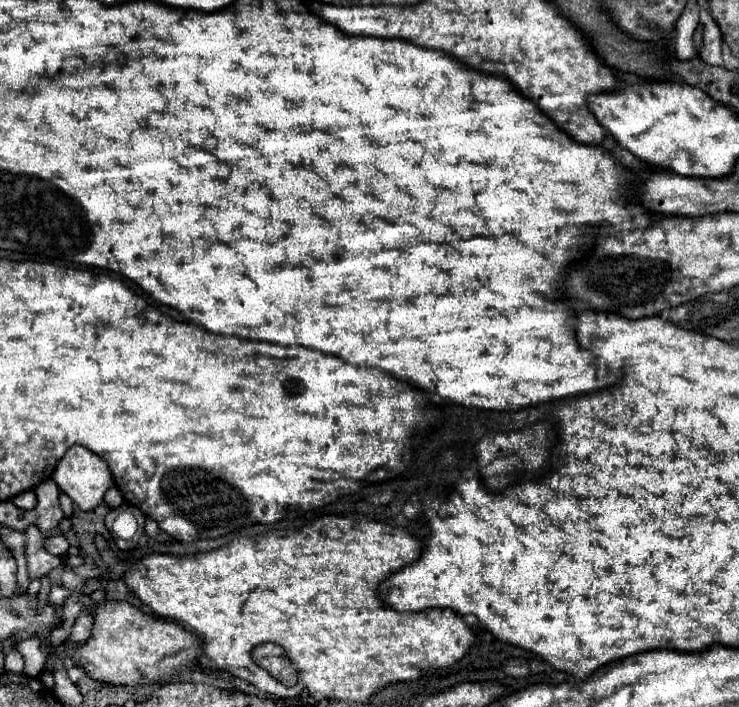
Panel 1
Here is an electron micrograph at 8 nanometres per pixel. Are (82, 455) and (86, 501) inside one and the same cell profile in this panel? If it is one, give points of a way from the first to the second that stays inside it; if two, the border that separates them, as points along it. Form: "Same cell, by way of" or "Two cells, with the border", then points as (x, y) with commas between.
Same cell, by way of (89, 469), (86, 489)

